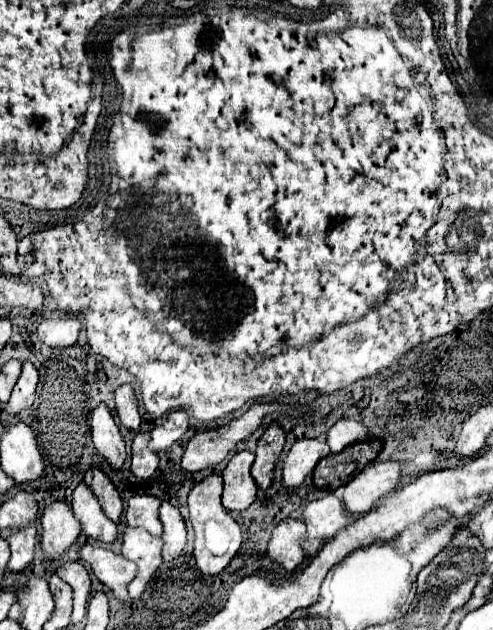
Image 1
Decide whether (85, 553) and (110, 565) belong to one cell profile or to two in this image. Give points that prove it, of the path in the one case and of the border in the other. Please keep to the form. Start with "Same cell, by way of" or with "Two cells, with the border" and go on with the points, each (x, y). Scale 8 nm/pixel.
Same cell, by way of (98, 561)

